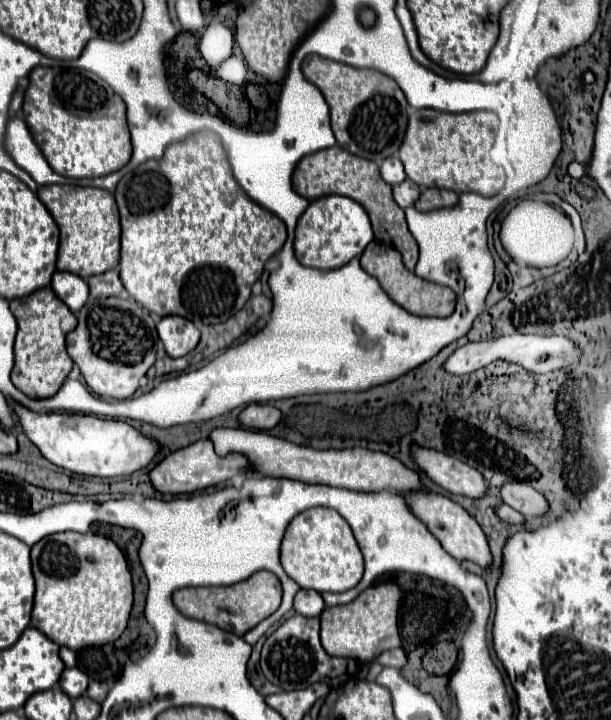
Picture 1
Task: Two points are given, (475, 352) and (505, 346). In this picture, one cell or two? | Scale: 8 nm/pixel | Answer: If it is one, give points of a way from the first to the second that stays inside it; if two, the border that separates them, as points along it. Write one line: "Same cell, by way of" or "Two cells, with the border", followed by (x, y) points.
Same cell, by way of (489, 351)

